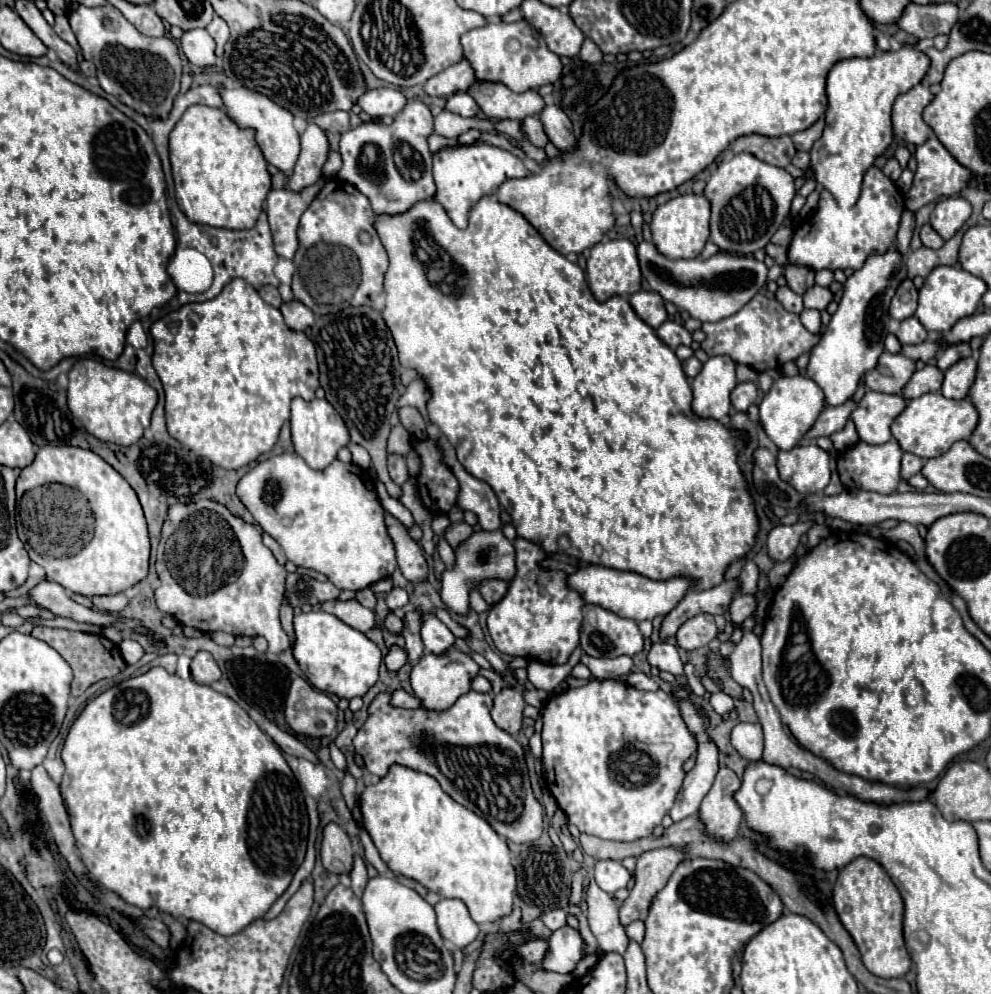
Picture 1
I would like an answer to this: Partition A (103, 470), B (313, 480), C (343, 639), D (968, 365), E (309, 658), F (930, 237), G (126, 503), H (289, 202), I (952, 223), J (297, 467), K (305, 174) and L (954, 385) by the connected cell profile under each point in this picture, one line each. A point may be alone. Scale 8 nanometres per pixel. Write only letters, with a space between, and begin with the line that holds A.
A G
B J
C E
D L
F
H
I
K

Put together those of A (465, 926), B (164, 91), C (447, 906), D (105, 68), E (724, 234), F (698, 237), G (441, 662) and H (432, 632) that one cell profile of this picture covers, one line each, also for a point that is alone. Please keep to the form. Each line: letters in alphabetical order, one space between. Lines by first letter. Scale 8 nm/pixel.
A C
B D
E
F
G
H

